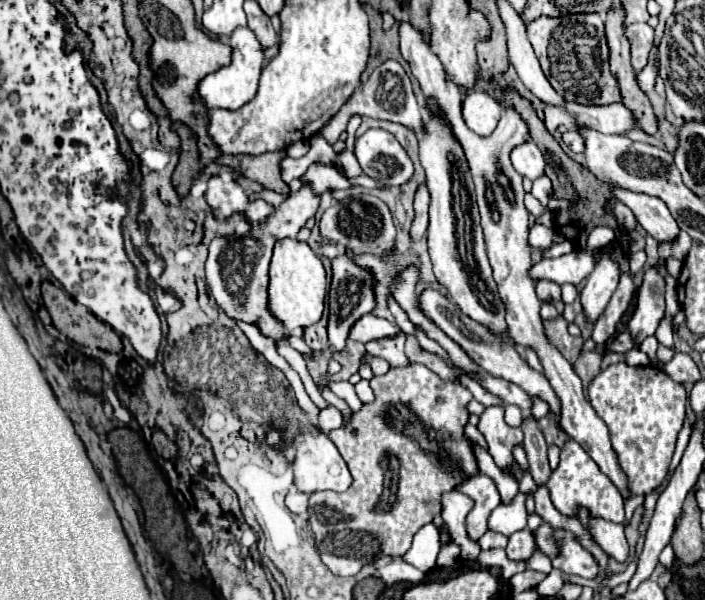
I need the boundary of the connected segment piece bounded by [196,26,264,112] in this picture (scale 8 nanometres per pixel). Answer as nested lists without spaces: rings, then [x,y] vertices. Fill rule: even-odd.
[[[246,26],[242,28],[236,28],[228,40],[230,48],[232,48],[232,60],[228,66],[204,76],[204,80],[200,80],[198,84],[198,98],[200,102],[204,104],[204,108],[208,112],[216,110],[216,108],[222,108],[222,110],[238,110],[242,108],[244,104],[248,104],[254,96],[256,96],[256,90],[258,90],[258,80],[260,80],[260,72],[262,72],[262,58],[264,58],[264,52],[262,52],[262,46],[258,44],[254,32]]]

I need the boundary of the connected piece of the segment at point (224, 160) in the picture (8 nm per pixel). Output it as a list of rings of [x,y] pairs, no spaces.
[[[276,150],[276,152],[266,152],[260,156],[218,156],[218,164],[226,164],[230,168],[234,168],[236,172],[240,170],[240,174],[248,180],[254,180],[258,184],[262,184],[268,190],[274,190],[278,194],[288,194],[288,184],[282,182],[280,174],[278,174],[278,162],[280,158],[284,158],[286,152],[284,150]]]

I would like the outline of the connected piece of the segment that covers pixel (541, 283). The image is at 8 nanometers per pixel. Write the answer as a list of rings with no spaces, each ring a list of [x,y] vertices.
[[[538,280],[536,294],[544,302],[554,302],[554,300],[560,300],[560,286],[556,282],[550,282],[550,280]]]

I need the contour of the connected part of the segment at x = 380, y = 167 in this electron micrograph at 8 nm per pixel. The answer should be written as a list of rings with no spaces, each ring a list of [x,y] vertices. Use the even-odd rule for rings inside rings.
[[[368,130],[356,138],[354,154],[362,172],[380,184],[400,186],[408,182],[414,172],[412,160],[398,140],[386,130]]]

